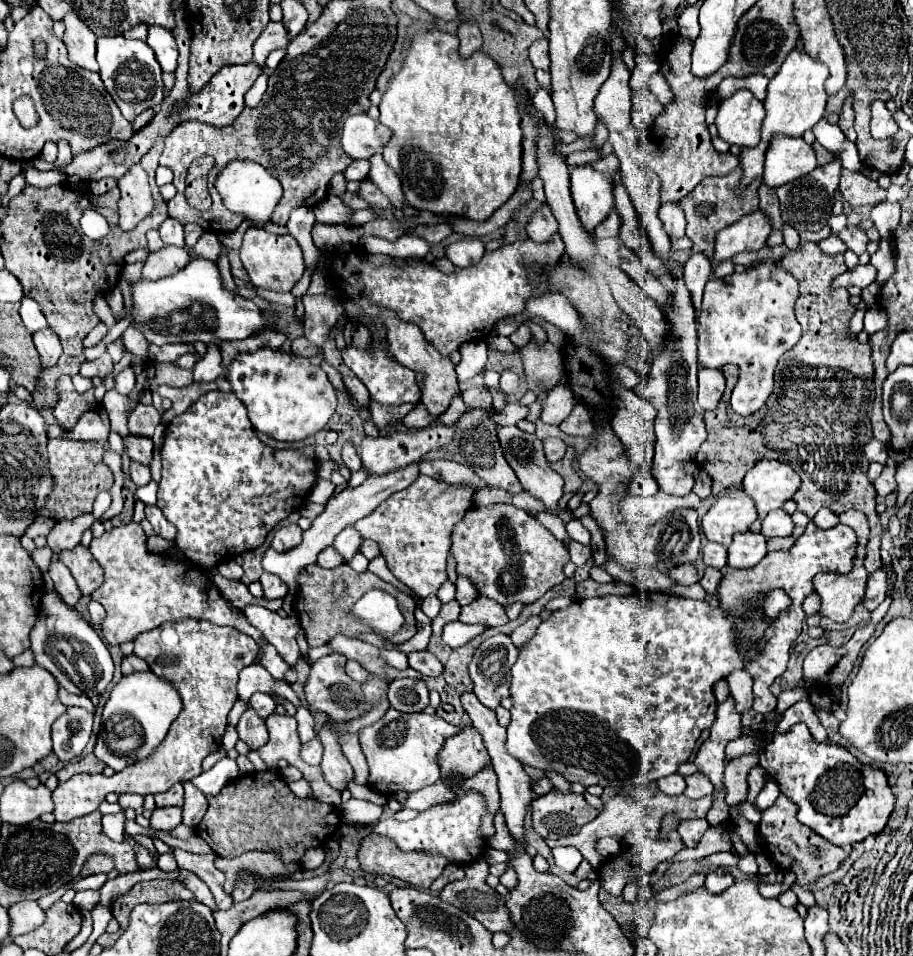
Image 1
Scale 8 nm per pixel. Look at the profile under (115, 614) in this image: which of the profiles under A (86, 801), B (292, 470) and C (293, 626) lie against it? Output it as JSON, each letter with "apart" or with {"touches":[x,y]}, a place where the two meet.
{"A":{"touches":[203,620]},"B":{"touches":[196,563]},"C":{"touches":[265,639]}}

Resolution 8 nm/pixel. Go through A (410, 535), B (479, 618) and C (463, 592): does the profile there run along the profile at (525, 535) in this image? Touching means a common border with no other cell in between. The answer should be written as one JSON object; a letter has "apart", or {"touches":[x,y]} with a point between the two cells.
{"A":{"touches":[454,528]},"B":{"touches":[492,599]},"C":{"touches":[470,583]}}

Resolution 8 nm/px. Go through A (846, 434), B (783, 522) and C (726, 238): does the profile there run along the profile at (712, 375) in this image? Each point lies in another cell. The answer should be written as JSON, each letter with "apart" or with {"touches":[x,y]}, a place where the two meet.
{"A":{"touches":[723,391]},"B":"apart","C":"apart"}

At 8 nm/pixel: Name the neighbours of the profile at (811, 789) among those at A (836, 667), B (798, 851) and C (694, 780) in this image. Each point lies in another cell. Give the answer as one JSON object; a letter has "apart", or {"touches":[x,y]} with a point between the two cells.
{"A":"apart","B":{"touches":[807,824]},"C":"apart"}

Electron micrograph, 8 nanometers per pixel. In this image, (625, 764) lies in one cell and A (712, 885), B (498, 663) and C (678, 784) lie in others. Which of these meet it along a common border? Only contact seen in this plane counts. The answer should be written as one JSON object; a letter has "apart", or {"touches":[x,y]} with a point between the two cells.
{"A":"apart","B":{"touches":[510,671]},"C":{"touches":[666,776]}}

